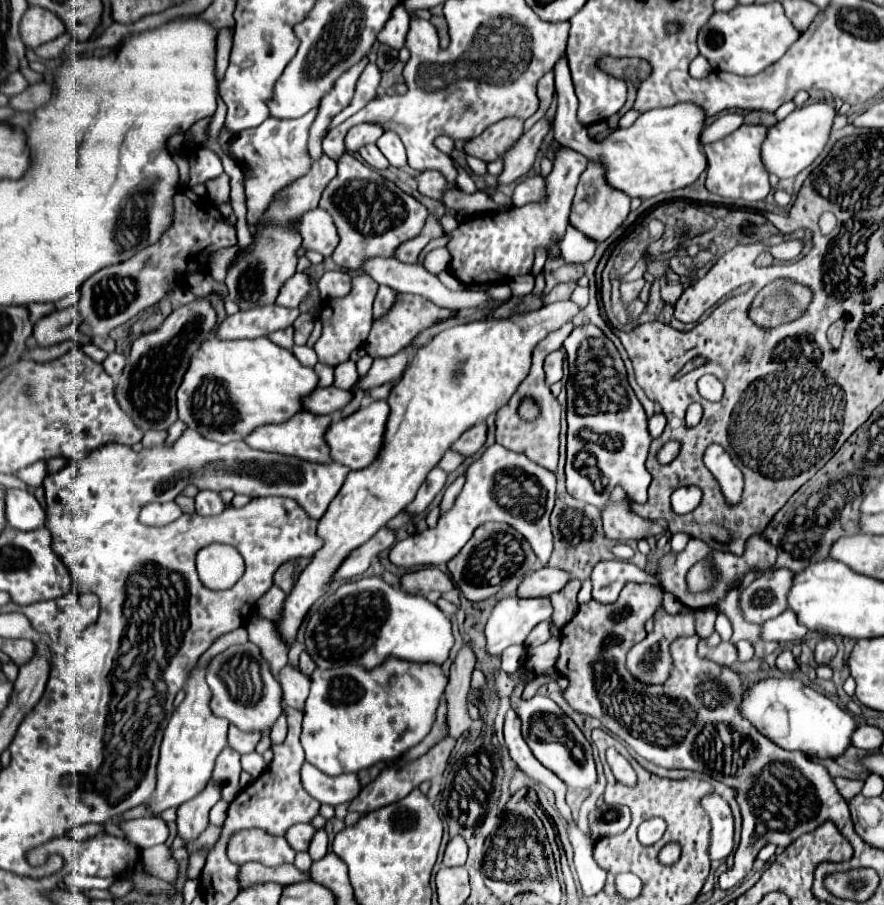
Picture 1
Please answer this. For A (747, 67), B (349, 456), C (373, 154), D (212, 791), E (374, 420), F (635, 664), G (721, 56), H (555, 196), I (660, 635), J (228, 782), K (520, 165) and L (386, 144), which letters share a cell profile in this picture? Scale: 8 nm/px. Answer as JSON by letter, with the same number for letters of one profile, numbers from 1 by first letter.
{"A":1,"B":2,"C":3,"D":4,"E":2,"F":5,"G":1,"H":6,"I":5,"J":7,"K":8,"L":9}

